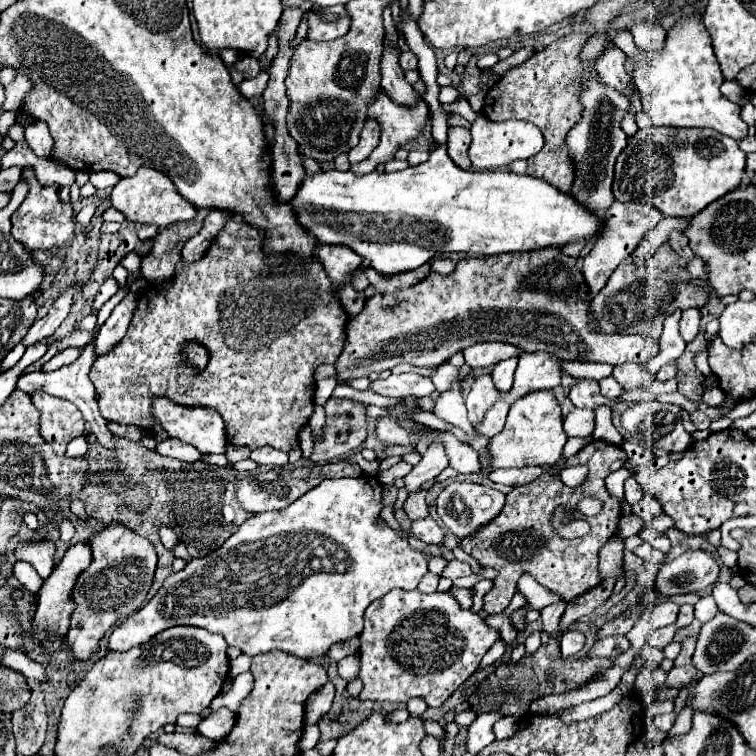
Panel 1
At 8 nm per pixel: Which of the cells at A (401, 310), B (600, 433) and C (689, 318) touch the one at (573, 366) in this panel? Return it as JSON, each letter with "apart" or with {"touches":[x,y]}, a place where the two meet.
{"A":{"touches":[586,361]},"B":"apart","C":"apart"}

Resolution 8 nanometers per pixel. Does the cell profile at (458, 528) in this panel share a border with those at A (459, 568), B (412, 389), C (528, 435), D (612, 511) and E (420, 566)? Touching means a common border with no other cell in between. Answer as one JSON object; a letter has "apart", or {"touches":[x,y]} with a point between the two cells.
{"A":"apart","B":"apart","C":"apart","D":{"touches":[488,522]},"E":"apart"}

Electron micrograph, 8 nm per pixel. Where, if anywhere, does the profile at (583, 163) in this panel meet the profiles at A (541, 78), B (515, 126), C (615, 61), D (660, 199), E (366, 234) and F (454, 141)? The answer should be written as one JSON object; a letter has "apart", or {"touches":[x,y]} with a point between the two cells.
{"A":{"touches":[572,127]},"B":"apart","C":{"touches":[608,85]},"D":{"touches":[613,170]},"E":{"touches":[584,205]},"F":"apart"}

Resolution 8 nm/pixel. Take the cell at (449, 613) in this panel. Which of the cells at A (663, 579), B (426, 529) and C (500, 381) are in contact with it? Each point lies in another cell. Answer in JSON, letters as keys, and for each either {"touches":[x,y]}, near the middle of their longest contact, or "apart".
{"A":"apart","B":"apart","C":"apart"}

